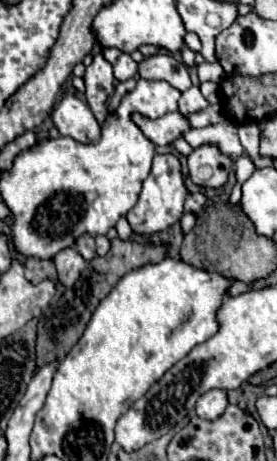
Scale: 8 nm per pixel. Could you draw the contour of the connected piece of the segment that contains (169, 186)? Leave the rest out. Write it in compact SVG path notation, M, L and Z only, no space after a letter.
M157 154L153 160L153 170L149 178L143 182L143 190L139 194L137 204L133 210L129 210L127 220L137 234L155 234L169 226L173 226L183 216L183 202L185 202L187 190L183 184L181 164L173 154Z

